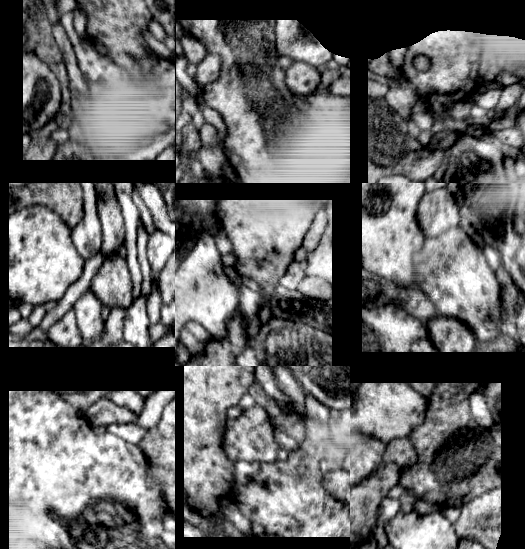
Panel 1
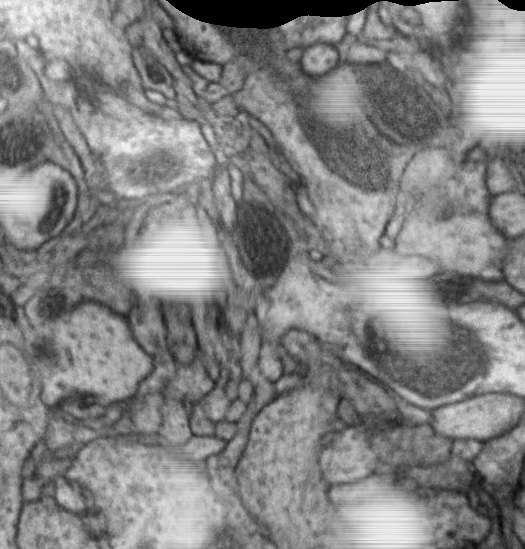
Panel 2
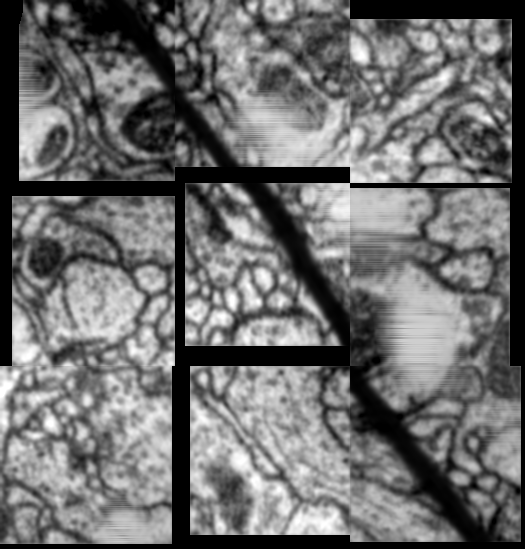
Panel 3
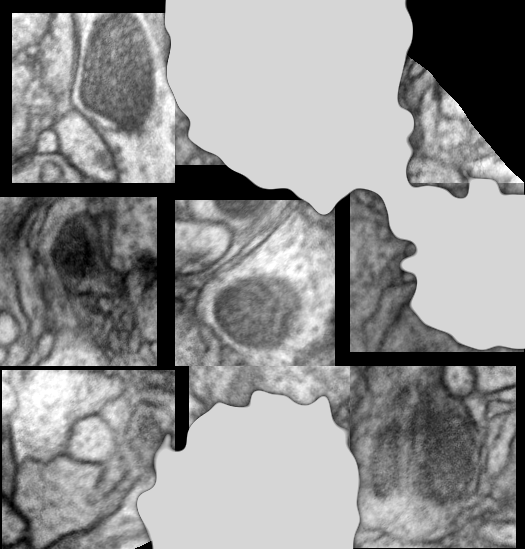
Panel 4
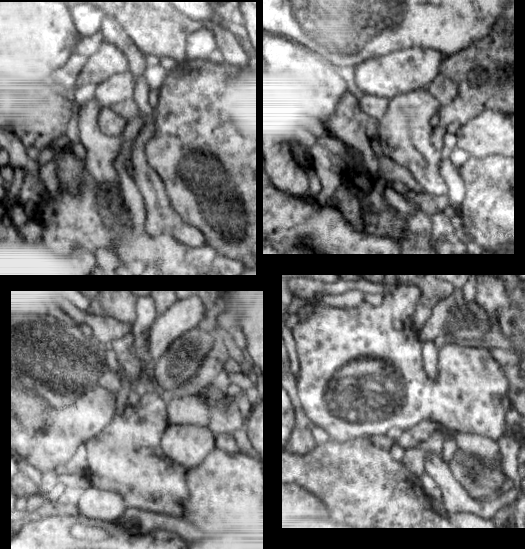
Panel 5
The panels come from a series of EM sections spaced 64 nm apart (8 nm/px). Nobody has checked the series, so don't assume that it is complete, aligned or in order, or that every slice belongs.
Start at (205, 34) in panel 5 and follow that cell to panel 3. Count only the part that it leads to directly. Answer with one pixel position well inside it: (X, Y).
(264, 280)

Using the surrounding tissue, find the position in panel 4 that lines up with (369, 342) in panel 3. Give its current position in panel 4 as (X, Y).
(122, 98)

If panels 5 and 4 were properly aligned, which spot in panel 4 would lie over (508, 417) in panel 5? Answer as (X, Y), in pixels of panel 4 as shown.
(132, 270)

